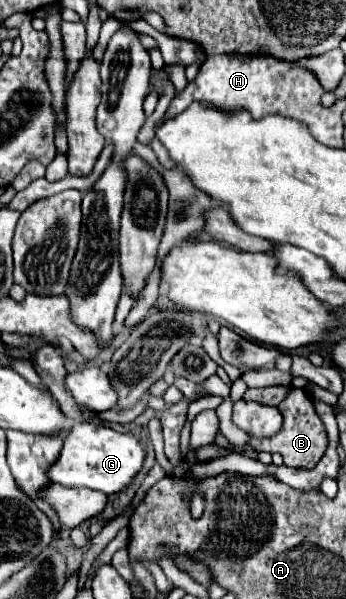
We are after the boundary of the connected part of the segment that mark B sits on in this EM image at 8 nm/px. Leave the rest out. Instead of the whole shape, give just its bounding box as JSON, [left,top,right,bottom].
[215,389,327,469]

